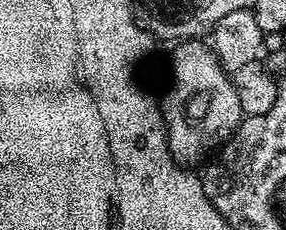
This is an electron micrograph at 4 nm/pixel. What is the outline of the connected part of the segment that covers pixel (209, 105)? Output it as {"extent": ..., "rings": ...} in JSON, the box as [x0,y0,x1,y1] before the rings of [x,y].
{"extent":[168,41,244,159],"rings":[[[182,41],[168,57],[168,64],[176,70],[178,84],[172,88],[172,114],[175,126],[172,137],[172,150],[178,154],[178,159],[202,159],[205,151],[210,151],[213,143],[218,143],[220,137],[231,137],[237,131],[244,118],[240,109],[240,100],[236,97],[233,78],[221,66],[214,51],[202,41]]]}

